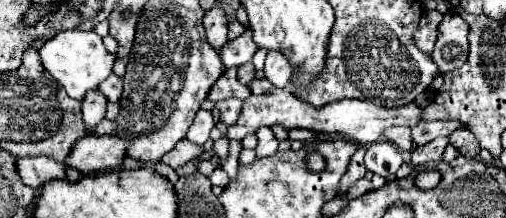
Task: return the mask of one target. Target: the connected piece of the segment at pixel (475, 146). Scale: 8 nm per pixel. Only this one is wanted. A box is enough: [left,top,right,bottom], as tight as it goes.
[448,130,480,158]

